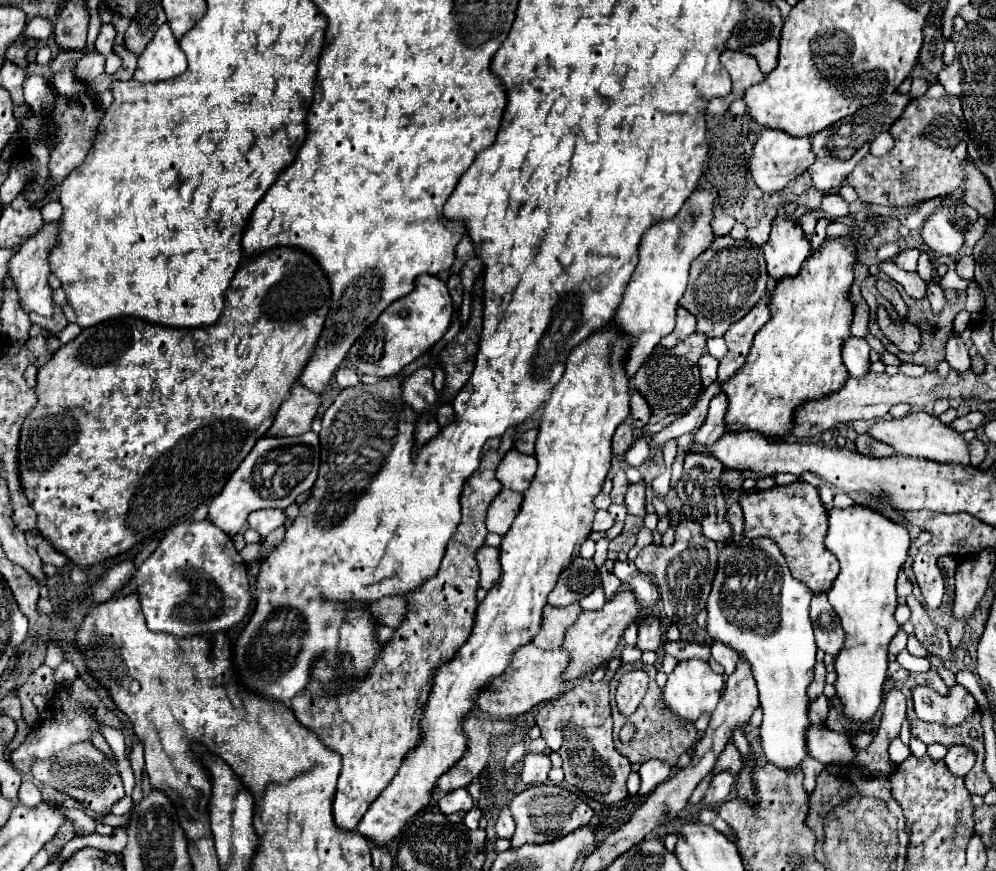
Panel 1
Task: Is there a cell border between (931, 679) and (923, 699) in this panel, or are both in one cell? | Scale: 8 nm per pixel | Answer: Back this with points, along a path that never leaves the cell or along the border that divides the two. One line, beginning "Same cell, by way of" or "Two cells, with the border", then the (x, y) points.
Two cells, with the border (911, 697), (917, 685), (927, 686), (928, 688), (935, 690), (936, 692), (938, 692), (938, 694), (941, 695), (948, 694), (949, 689)

